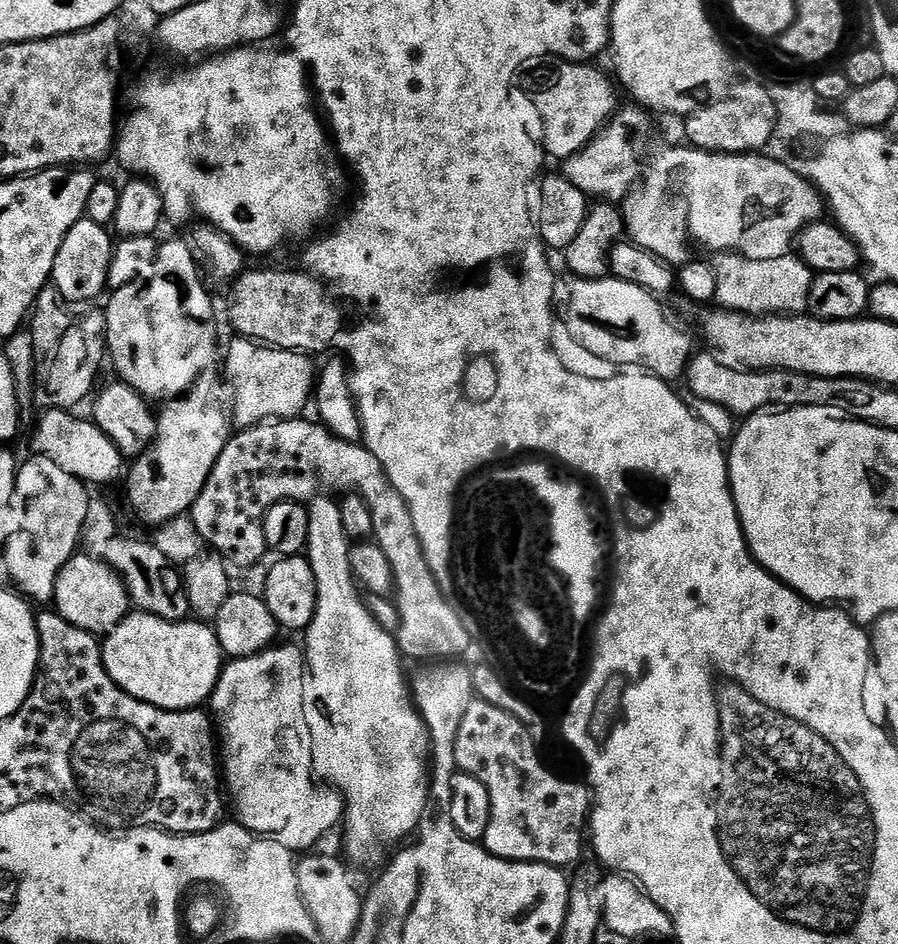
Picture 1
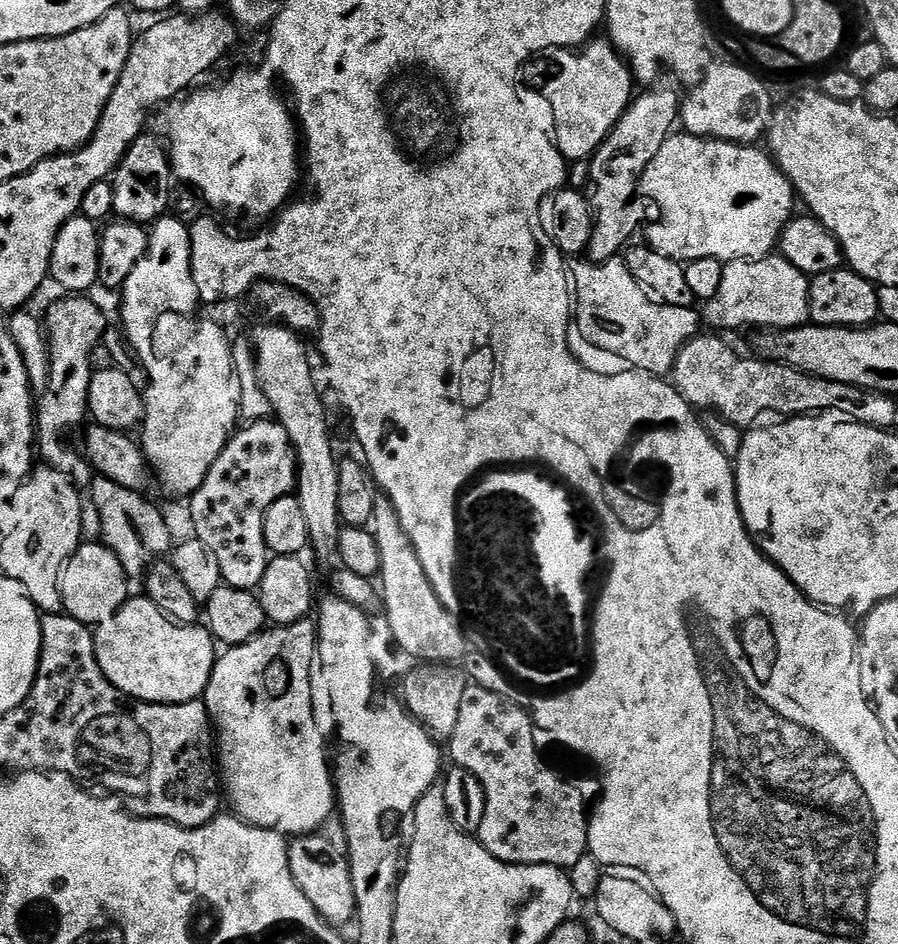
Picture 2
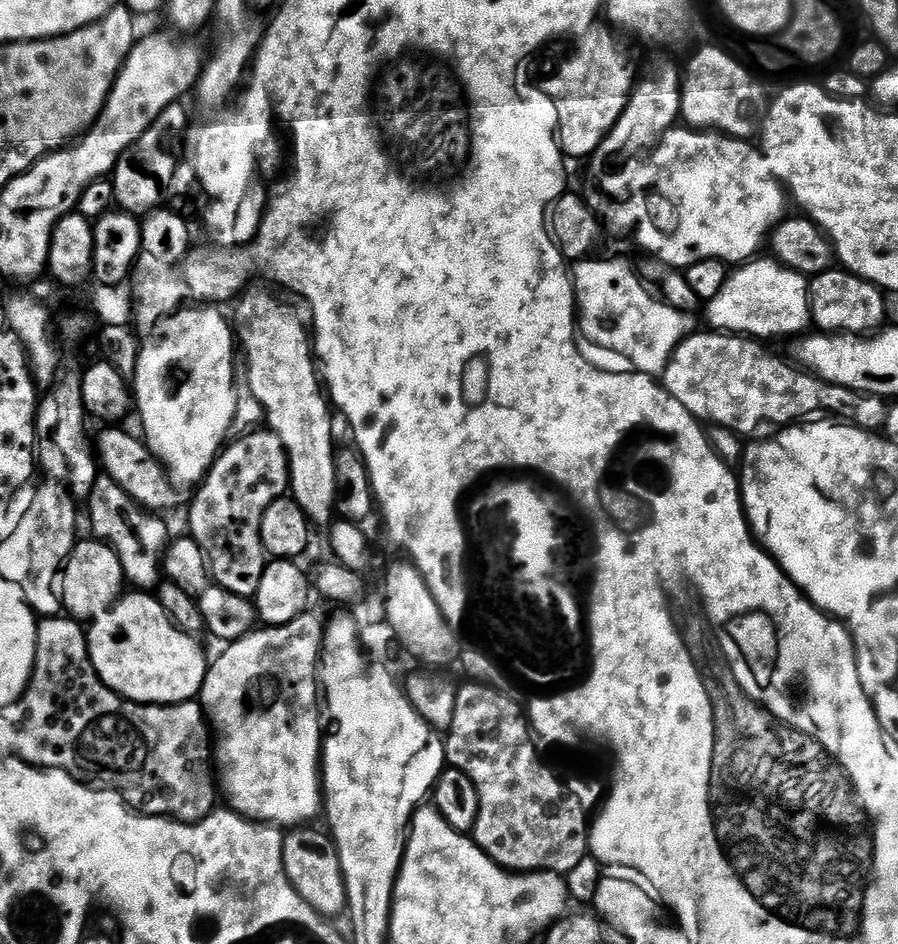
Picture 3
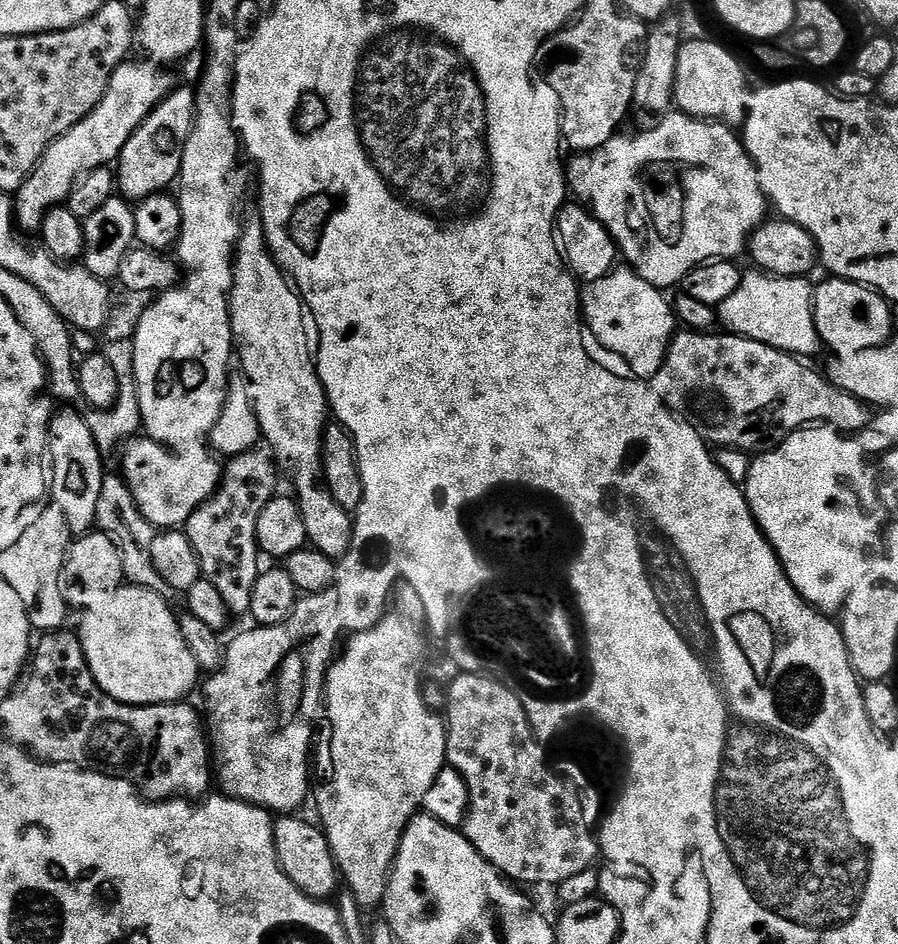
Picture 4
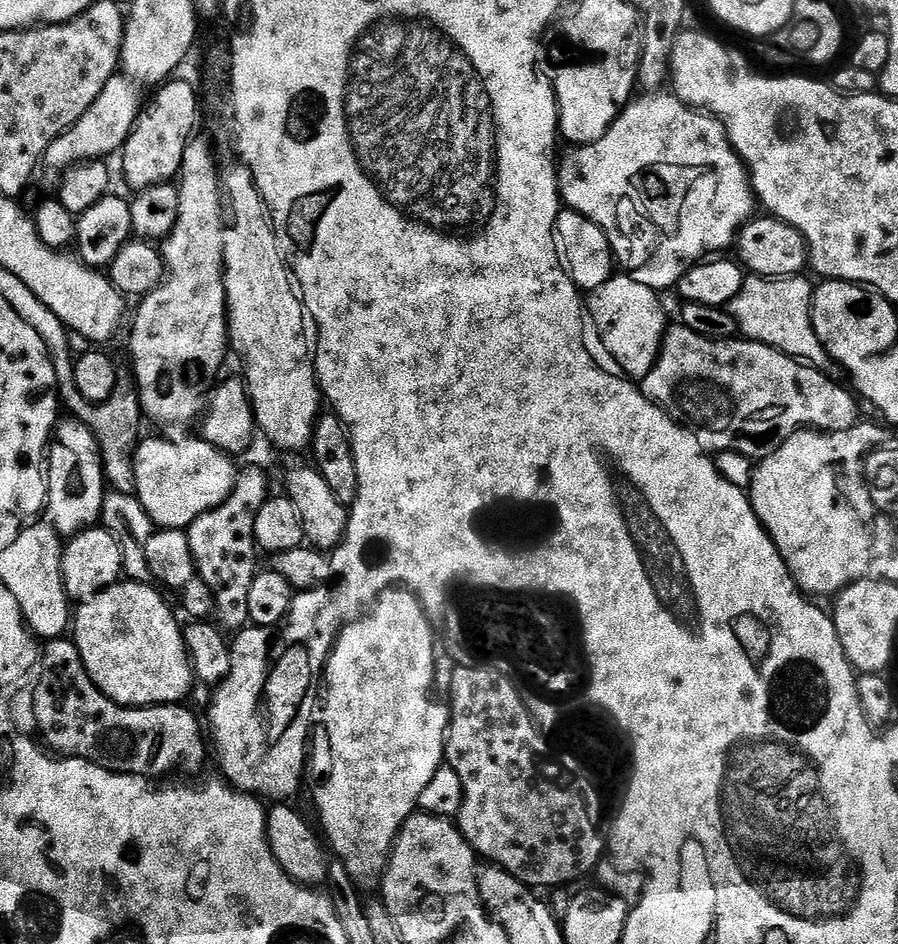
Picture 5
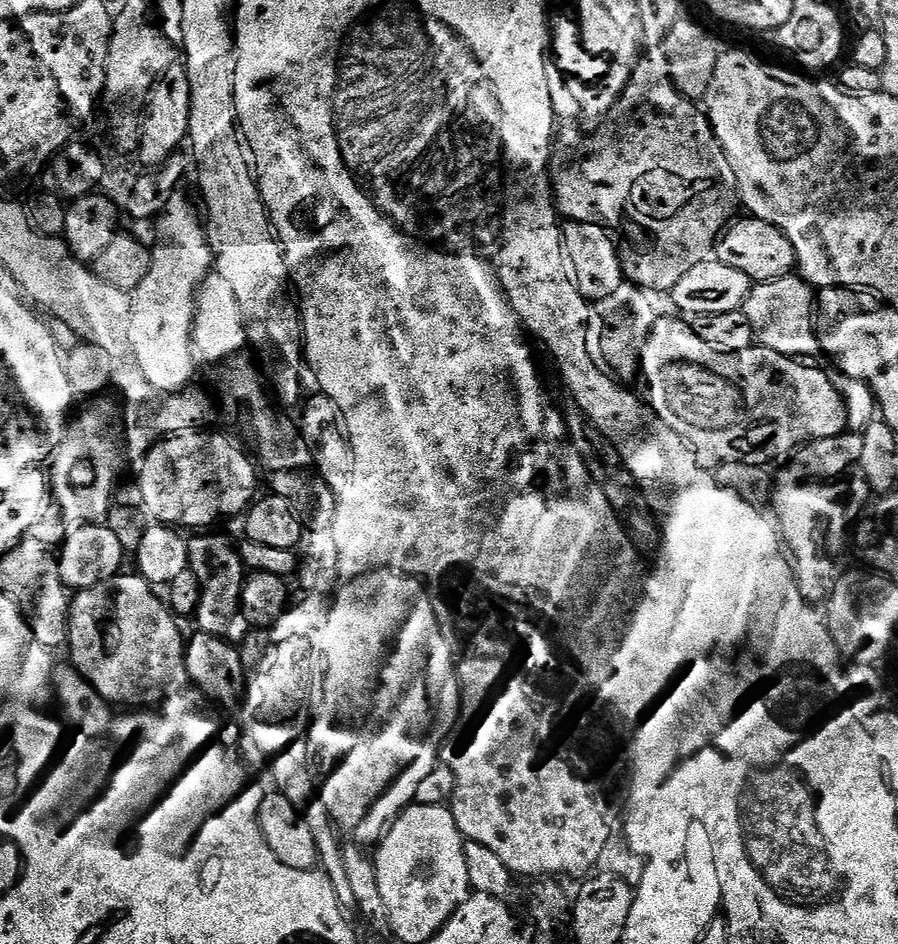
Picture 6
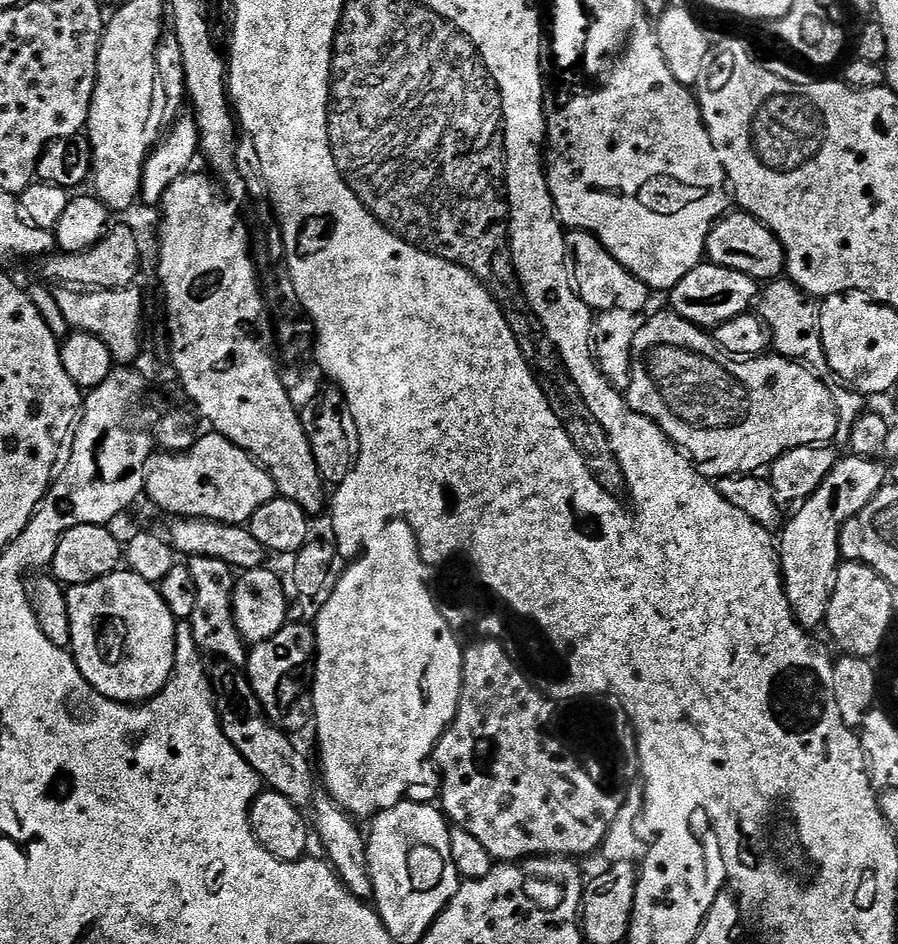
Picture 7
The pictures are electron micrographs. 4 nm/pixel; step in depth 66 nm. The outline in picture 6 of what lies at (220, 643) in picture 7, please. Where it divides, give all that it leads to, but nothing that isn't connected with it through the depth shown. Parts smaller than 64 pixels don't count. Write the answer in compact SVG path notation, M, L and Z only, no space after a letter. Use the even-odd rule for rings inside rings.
M196 534L188 540L188 567L196 575L196 580L200 583L200 604L194 613L195 627L206 634L212 634L222 640L227 640L229 644L235 646L243 645L243 642L250 635L250 625L244 616L242 606L242 594L244 593L244 582L246 579L246 569L243 559L240 557L240 549L234 543L231 544L224 536L202 536L206 534Z

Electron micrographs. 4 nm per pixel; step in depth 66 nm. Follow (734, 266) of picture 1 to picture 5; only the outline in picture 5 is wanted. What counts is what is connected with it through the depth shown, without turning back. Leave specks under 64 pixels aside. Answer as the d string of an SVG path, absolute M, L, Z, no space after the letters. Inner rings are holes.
M749 275L744 281L742 290L732 299L730 313L739 328L739 335L745 340L757 340L788 356L812 365L822 374L835 377L838 371L828 351L816 337L812 325L812 293L813 281L807 280L807 275L787 276L772 280L768 276Z

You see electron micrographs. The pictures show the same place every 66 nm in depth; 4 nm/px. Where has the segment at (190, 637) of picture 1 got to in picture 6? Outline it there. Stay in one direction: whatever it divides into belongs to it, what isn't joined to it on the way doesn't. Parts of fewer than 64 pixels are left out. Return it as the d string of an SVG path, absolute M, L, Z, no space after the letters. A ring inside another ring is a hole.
M117 574L111 580L93 588L81 588L71 597L68 609L68 642L72 648L71 663L94 686L105 700L116 706L140 706L160 700L176 684L179 676L185 675L185 637L180 637L177 617L167 603L155 596L153 585L143 576Z

